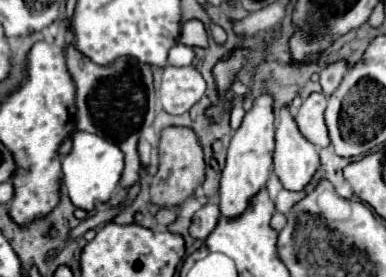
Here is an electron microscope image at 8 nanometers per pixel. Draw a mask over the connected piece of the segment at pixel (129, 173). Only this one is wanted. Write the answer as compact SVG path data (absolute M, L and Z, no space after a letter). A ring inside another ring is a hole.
M74 47L66 53L68 71L76 83L76 127L98 137L104 137L116 143L126 155L126 167L122 173L122 187L132 187L140 175L140 157L138 157L138 139L142 135L144 125L148 127L154 121L154 79L152 69L132 57L122 57L110 67L100 67L92 63L88 57L78 53Z

